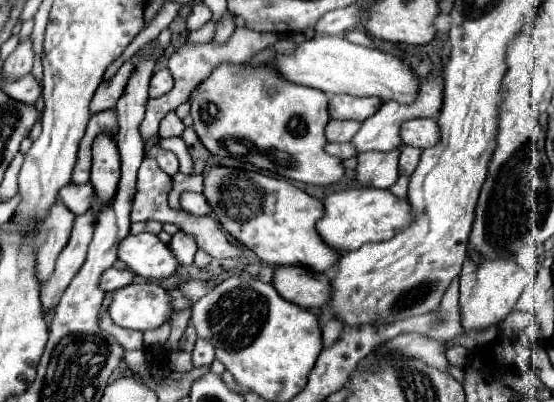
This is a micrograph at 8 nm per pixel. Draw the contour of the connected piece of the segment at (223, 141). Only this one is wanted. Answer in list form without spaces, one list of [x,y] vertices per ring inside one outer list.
[[[221,64],[191,94],[191,116],[199,140],[211,154],[231,156],[249,162],[261,170],[269,170],[279,176],[285,176],[287,180],[329,186],[329,184],[337,184],[345,176],[345,166],[341,158],[335,158],[325,152],[327,146],[325,126],[329,120],[327,102],[329,96],[323,94],[321,90],[285,82],[273,68],[265,64],[249,66],[249,68],[241,64],[237,66]]]

